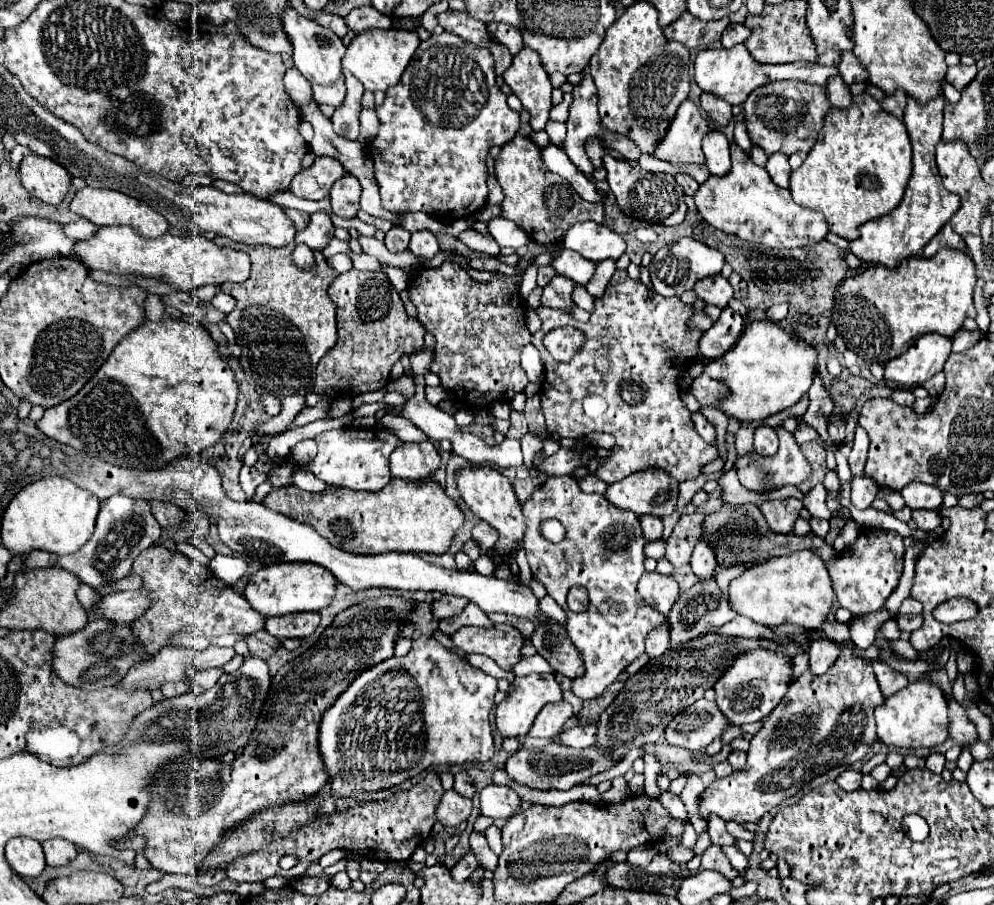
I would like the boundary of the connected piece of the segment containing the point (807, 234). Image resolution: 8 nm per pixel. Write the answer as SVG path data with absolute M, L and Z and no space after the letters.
M731 141L731 161L733 167L727 175L711 175L697 191L695 205L701 217L719 231L737 235L743 241L767 245L771 249L793 249L793 247L813 247L823 241L829 233L827 221L821 213L795 205L789 189L777 187L767 169L751 161L751 157Z

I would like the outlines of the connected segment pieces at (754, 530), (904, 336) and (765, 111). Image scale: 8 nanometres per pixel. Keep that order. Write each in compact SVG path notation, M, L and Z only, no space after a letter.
M723 505L719 511L711 513L703 525L703 537L707 537L711 541L711 545L715 545L717 551L717 561L723 565L723 569L735 565L737 563L747 563L757 559L759 563L777 557L777 555L787 555L791 551L799 551L799 549L811 549L815 551L825 563L829 563L835 555L833 547L825 543L823 537L809 533L809 535L779 535L769 529L765 517L761 515L757 505Z
M941 249L931 259L923 259L923 257L903 259L895 269L889 269L885 265L869 267L863 273L857 273L841 283L833 303L833 321L847 349L855 351L857 357L863 359L865 363L885 365L887 361L907 351L911 343L921 335L939 333L945 337L953 337L953 333L961 329L967 317L975 317L977 315L973 305L975 283L977 283L977 275L971 255L953 249Z
M777 81L775 85L755 89L743 103L743 109L747 133L753 143L763 147L767 155L775 151L791 155L795 151L811 151L823 127L823 117L831 109L831 105L821 85L809 85L801 81Z

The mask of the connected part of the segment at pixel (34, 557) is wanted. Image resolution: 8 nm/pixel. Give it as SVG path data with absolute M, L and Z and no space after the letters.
M33 551L33 553L29 553L29 563L25 563L25 567L27 569L33 569L33 567L47 567L51 561L49 561L49 553L47 551Z

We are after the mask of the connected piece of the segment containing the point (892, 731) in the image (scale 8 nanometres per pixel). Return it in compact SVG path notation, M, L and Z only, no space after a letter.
M927 681L909 683L875 709L877 737L885 745L935 747L949 737L949 709L943 691Z

